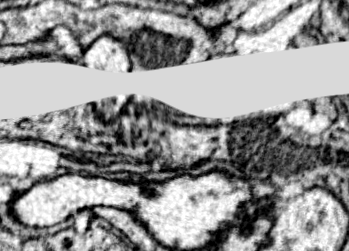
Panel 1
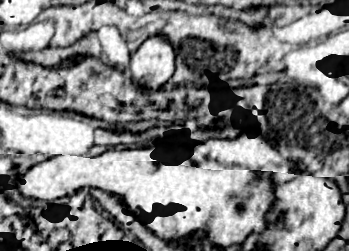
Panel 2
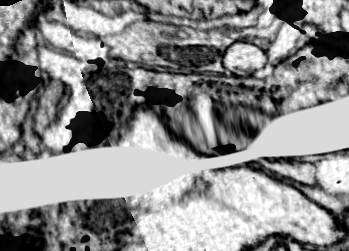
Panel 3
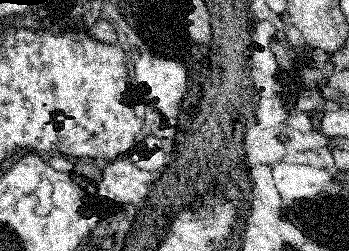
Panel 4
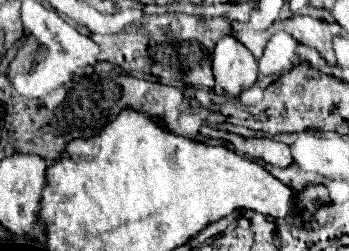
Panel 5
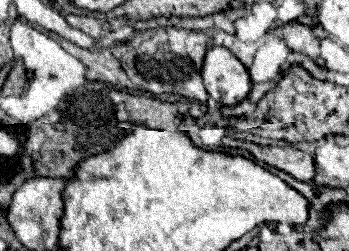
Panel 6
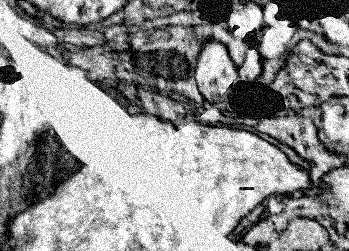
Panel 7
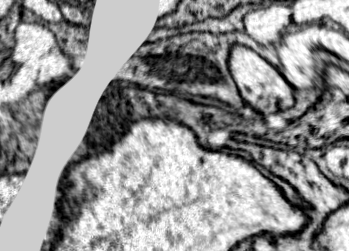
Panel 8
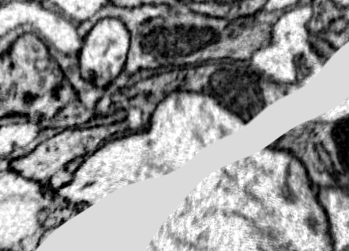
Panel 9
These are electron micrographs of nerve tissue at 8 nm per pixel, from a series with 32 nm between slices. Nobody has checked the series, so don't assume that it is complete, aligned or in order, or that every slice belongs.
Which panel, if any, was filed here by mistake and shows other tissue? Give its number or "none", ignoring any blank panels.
4

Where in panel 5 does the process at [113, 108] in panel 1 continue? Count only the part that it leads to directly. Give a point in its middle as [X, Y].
[235, 69]

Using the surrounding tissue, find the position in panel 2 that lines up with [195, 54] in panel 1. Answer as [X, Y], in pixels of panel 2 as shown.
[240, 68]

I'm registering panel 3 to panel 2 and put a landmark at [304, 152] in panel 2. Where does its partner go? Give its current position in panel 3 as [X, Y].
[119, 231]

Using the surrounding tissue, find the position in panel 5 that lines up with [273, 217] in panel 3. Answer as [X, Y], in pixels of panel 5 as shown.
[240, 189]

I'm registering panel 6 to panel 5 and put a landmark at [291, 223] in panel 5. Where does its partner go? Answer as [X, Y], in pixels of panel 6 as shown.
[316, 232]

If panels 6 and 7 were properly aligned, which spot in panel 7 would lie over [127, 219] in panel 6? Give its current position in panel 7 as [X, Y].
[106, 232]

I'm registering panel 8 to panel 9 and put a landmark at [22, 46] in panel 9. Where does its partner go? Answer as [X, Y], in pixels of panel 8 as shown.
[343, 74]

